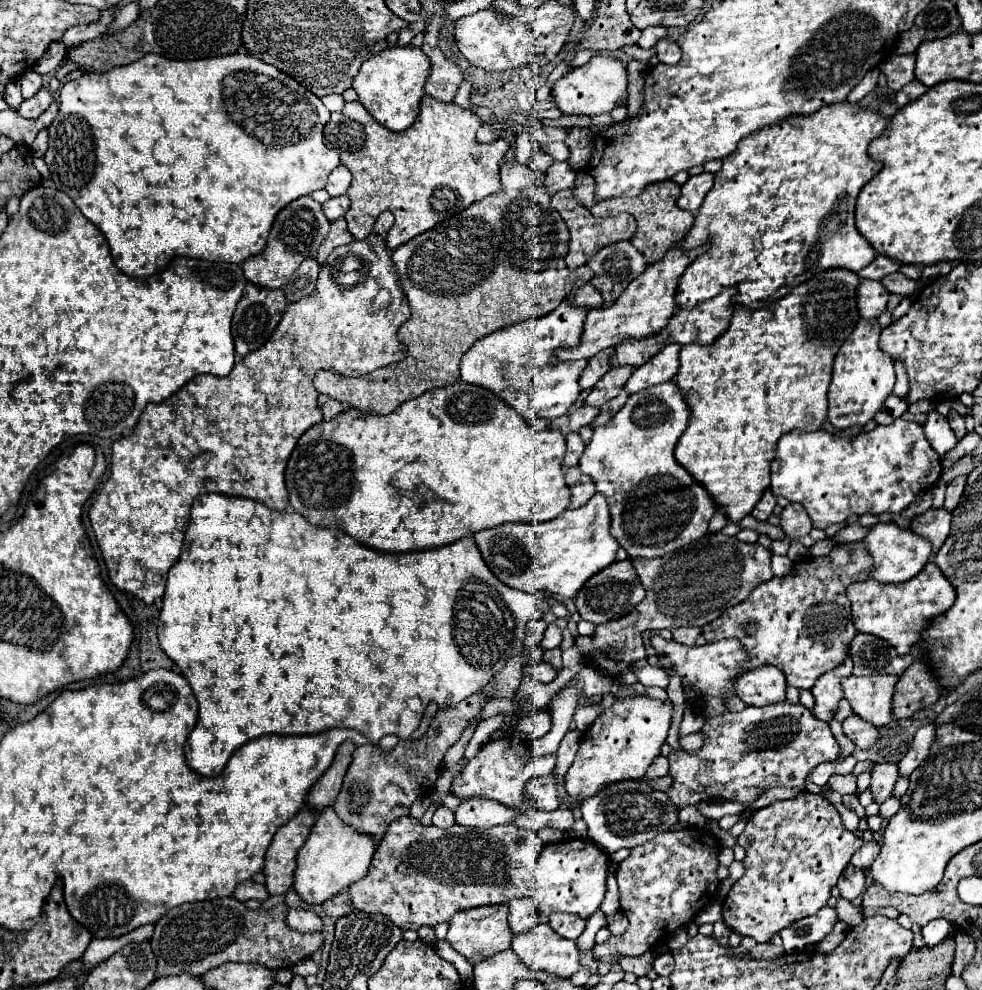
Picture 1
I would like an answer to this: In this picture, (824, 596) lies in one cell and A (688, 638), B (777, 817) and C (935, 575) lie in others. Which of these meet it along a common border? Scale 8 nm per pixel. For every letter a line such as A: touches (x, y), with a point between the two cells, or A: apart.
A: touches (702, 635)
B: apart
C: touches (850, 601)

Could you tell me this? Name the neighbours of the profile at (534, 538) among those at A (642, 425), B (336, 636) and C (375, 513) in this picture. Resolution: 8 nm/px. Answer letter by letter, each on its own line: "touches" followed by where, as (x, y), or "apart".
A: touches (610, 517)
B: touches (493, 572)
C: touches (521, 522)

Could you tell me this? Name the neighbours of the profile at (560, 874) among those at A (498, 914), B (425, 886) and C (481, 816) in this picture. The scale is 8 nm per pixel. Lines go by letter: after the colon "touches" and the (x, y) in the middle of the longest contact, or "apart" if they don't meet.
A: apart
B: touches (533, 867)
C: apart

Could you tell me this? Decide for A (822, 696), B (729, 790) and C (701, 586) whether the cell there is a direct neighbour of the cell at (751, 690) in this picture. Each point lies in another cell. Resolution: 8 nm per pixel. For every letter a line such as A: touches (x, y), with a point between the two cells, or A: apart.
A: apart
B: touches (766, 705)
C: apart

